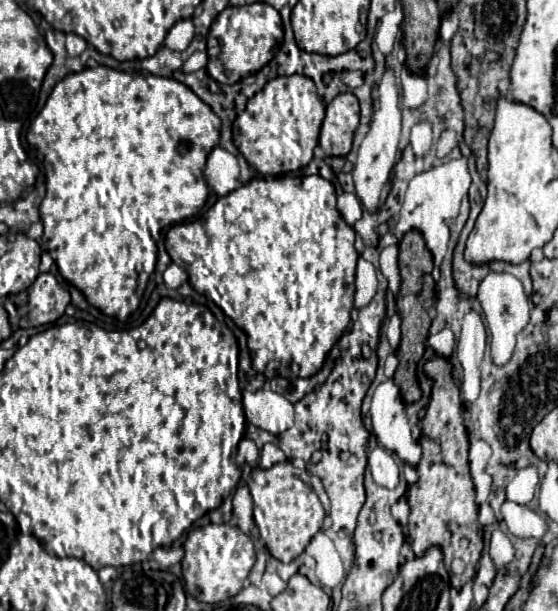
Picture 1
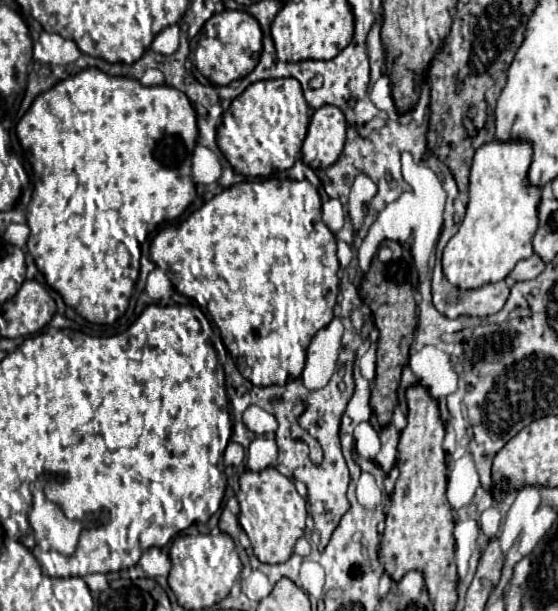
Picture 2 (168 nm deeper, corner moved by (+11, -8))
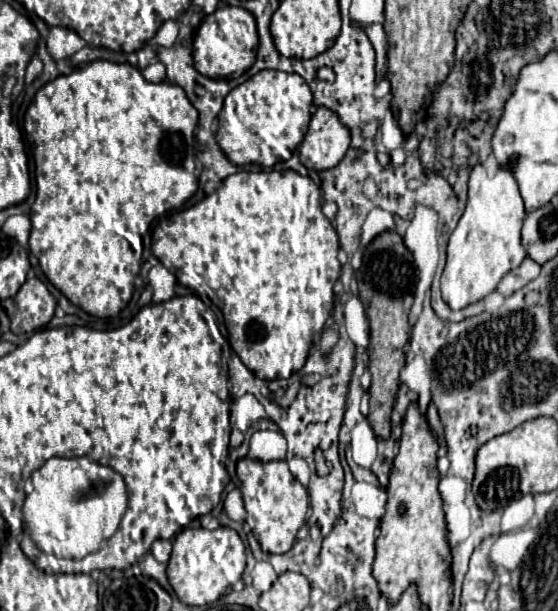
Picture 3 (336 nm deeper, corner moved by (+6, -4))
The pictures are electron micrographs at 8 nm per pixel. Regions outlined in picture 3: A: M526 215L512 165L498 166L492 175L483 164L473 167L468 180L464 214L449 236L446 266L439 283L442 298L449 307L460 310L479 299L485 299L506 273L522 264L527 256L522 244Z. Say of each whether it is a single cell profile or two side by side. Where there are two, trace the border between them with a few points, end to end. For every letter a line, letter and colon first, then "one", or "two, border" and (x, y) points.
A: one

